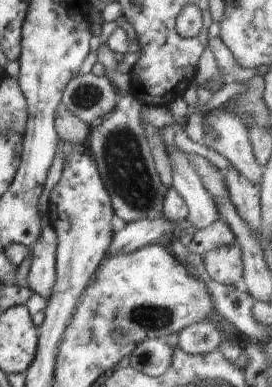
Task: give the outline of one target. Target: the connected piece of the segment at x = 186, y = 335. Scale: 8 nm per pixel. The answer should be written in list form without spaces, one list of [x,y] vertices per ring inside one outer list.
[[[206,320],[189,324],[178,333],[178,348],[187,354],[208,354],[218,350],[222,334],[218,327]]]

